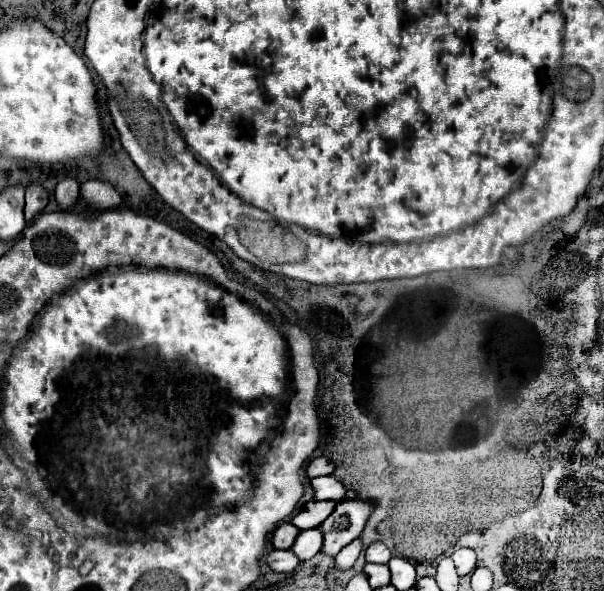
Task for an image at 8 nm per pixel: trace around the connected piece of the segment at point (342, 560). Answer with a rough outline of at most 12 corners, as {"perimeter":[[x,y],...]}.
{"perimeter":[[361,538],[335,556],[337,568],[347,570],[363,550]]}

